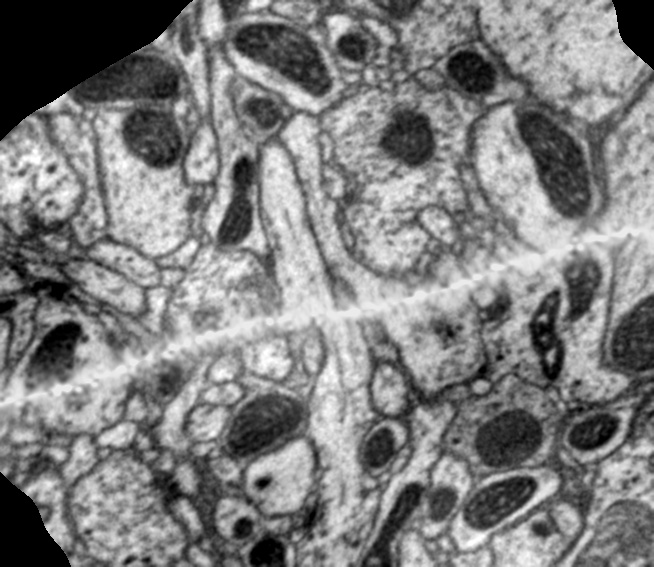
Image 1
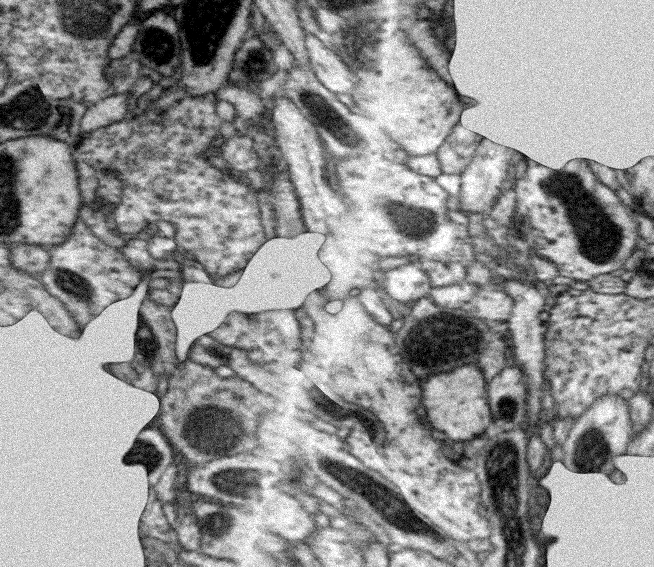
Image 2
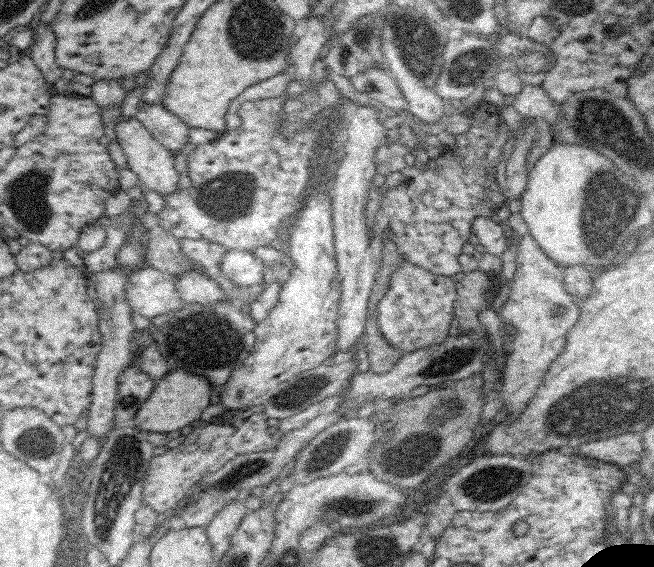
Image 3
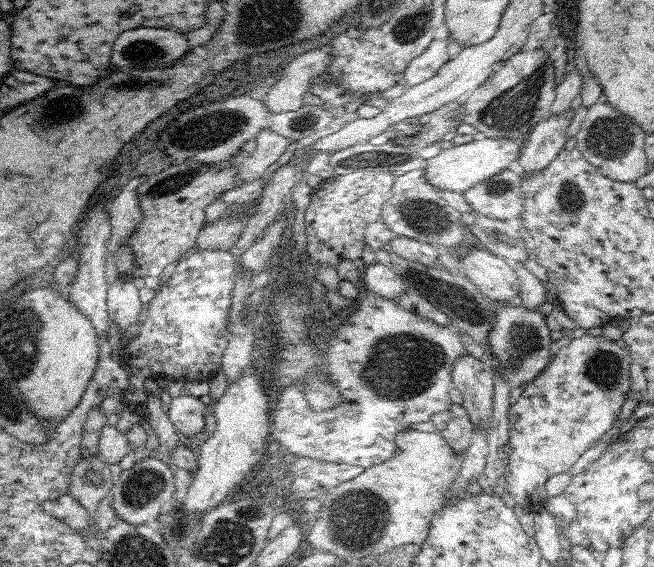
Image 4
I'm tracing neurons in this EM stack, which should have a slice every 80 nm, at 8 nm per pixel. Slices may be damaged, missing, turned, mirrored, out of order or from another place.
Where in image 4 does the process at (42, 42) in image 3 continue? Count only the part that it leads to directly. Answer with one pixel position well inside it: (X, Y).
(545, 539)

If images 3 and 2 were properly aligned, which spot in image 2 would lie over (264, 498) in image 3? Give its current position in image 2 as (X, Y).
(327, 507)

